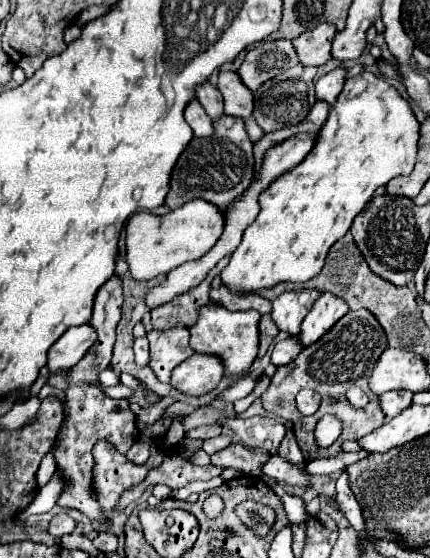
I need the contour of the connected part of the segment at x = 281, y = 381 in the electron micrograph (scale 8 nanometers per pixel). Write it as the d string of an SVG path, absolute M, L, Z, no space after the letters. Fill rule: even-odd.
M348 311L322 339L318 339L318 343L312 343L310 347L302 349L298 359L294 359L288 367L278 367L270 387L266 389L266 393L260 397L264 409L268 413L272 413L274 417L282 417L282 419L290 419L294 423L294 435L298 441L298 447L304 455L304 461L314 461L318 457L334 457L336 453L340 453L340 445L348 439L360 439L368 433L372 433L376 427L380 427L384 423L384 413L380 413L380 405L378 405L378 397L372 395L372 391L368 389L368 375L372 373L372 367L376 365L376 359L380 357L380 351L384 351L384 347L388 347L386 343L386 335L384 329L380 327L380 323L374 319L374 315L370 315L370 311ZM352 385L358 385L364 389L364 393L368 395L370 403L362 409L354 409L348 405L344 393L346 389L350 389ZM300 389L314 389L322 395L322 405L320 409L306 417L306 425L302 425L302 415L296 409L294 397ZM324 415L336 415L342 423L344 423L344 431L338 437L338 441L328 447L322 449L316 445L314 441L314 425L316 421Z

